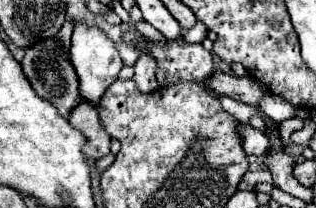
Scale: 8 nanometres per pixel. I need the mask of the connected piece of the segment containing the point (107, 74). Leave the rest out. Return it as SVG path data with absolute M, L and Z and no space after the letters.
M77 25L73 31L69 53L71 53L71 65L79 77L79 97L91 105L99 105L103 93L113 81L117 81L117 75L123 67L115 43L101 29L95 27L89 29L87 25Z

